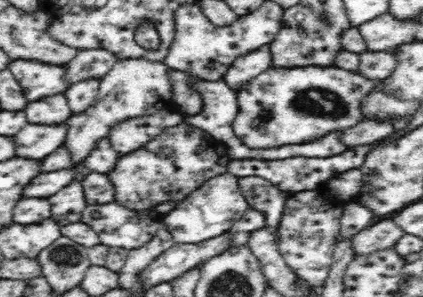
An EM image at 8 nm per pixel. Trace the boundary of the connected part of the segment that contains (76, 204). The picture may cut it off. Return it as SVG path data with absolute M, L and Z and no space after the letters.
M81 161L74 163L74 171L76 171L74 180L48 198L52 205L51 218L58 225L70 225L74 224L74 222L80 222L82 220L82 212L88 206L81 180L90 170Z

